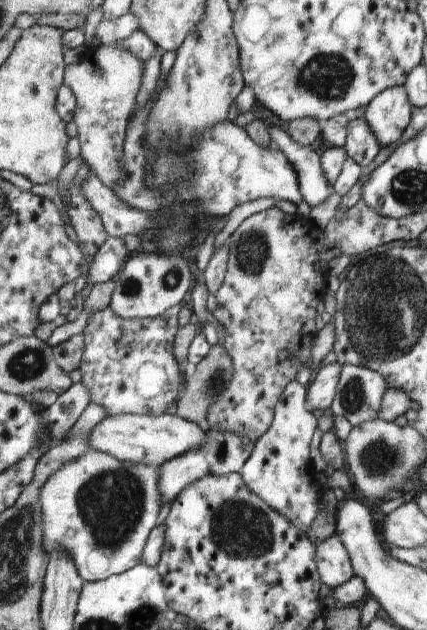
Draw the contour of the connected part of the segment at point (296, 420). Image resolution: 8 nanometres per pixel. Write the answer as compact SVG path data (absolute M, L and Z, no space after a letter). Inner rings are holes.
M296 380L289 383L283 397L275 408L275 418L272 428L264 434L253 447L252 457L239 471L249 491L259 496L280 515L285 516L299 529L308 533L309 525L317 515L317 507L321 499L317 499L319 489L315 491L315 481L311 485L311 455L309 441L313 437L313 427L317 427L317 419L305 409L308 397L307 385L301 385Z

